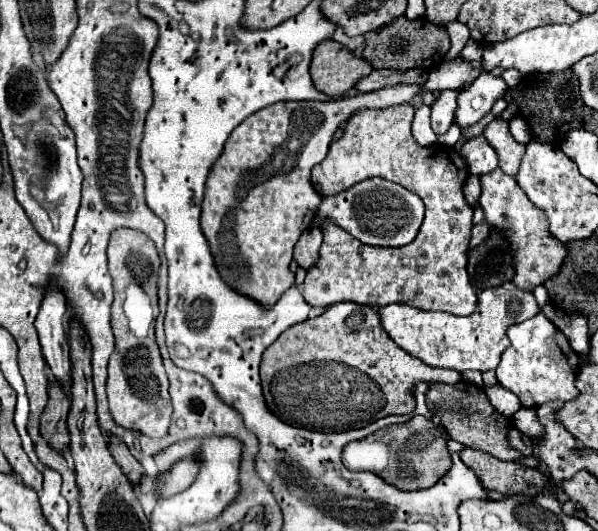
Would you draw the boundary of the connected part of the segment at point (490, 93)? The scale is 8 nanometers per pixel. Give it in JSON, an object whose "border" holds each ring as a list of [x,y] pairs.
{"border":[[[481,73],[477,83],[469,87],[469,91],[461,91],[457,99],[457,111],[455,111],[455,123],[465,129],[473,123],[477,123],[481,117],[485,117],[493,103],[505,93],[507,83],[501,77],[495,77],[493,73]]]}

